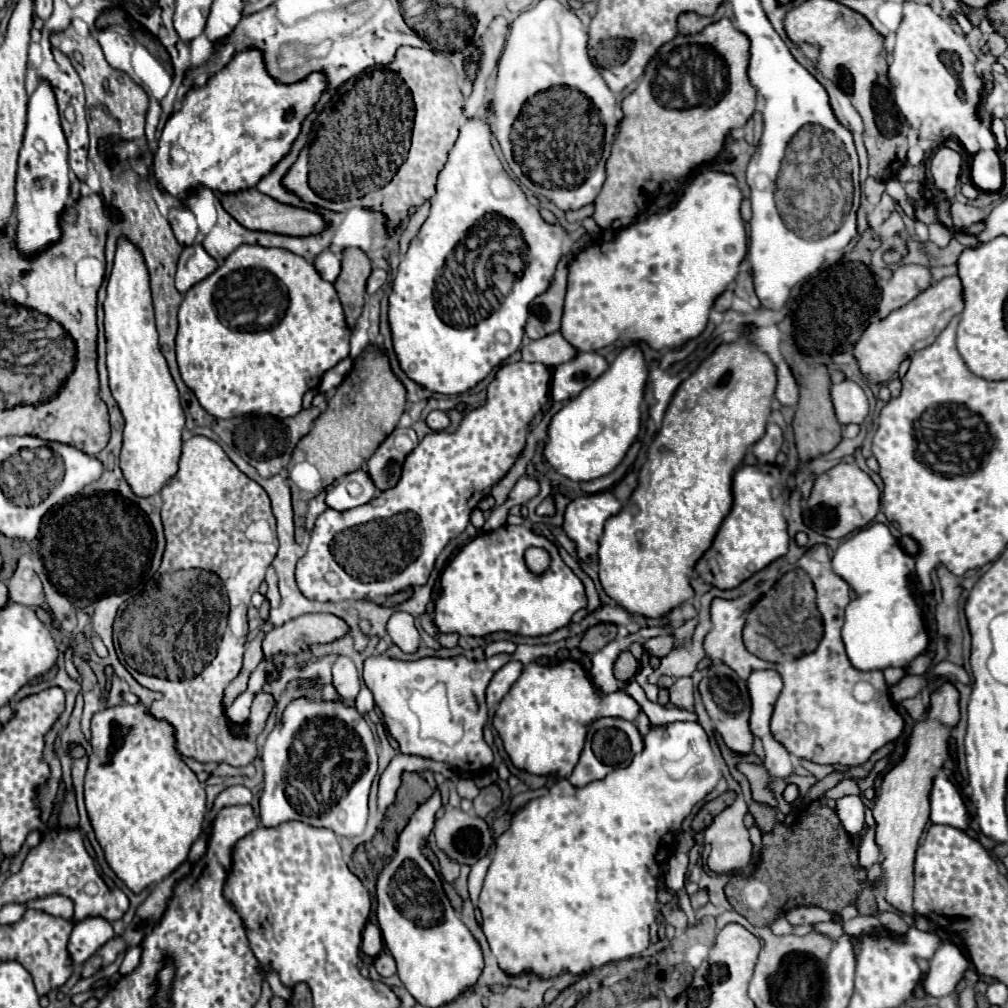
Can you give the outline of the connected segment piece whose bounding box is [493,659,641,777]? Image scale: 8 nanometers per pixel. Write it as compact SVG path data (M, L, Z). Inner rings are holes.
M567 659L553 667L529 663L499 703L493 727L499 731L503 747L517 769L533 775L569 777L581 755L591 721L601 717L635 721L639 711L637 701L625 691L599 695L579 661Z

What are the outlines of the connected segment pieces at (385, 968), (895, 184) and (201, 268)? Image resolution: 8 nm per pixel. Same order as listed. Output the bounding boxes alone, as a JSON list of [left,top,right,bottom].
[[375,953,397,977],[885,179,915,220],[175,245,219,293]]

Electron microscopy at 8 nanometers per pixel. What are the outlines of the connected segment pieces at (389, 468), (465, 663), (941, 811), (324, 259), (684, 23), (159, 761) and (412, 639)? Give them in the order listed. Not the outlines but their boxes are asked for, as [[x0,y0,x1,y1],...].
[[367,427,417,491],[363,655,509,777],[929,771,969,829],[315,249,341,283],[679,9,723,35],[85,701,207,893],[389,611,419,653]]

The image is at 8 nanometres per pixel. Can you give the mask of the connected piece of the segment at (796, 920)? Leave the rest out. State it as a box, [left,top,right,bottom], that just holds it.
[789,907,831,925]

